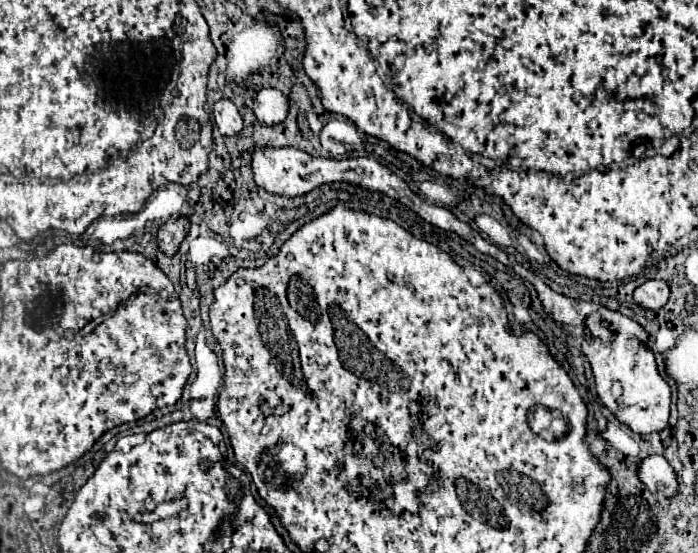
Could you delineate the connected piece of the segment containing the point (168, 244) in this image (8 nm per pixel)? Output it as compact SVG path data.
M177 218L177 220L169 220L165 222L161 228L159 228L159 236L157 236L157 242L159 242L159 248L167 254L167 256L175 256L183 238L187 236L189 232L189 218Z

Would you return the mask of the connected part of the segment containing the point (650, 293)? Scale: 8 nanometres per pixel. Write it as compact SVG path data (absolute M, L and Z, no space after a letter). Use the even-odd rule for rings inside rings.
M647 280L633 292L633 302L647 310L659 310L669 300L669 284L663 280Z

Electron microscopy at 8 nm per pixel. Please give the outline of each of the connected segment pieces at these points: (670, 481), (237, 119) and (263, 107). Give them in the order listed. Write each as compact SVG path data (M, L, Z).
M651 454L637 464L637 476L641 482L651 490L651 492L661 492L665 496L675 496L677 494L677 476L671 464L659 456Z
M219 100L213 106L213 116L215 116L215 124L217 124L221 134L229 136L229 134L241 132L241 128L243 128L241 114L239 114L237 106L231 100Z
M265 88L265 90L257 92L255 102L253 102L253 112L255 112L257 120L267 126L279 124L281 118L287 116L287 108L289 108L287 98L275 88Z

